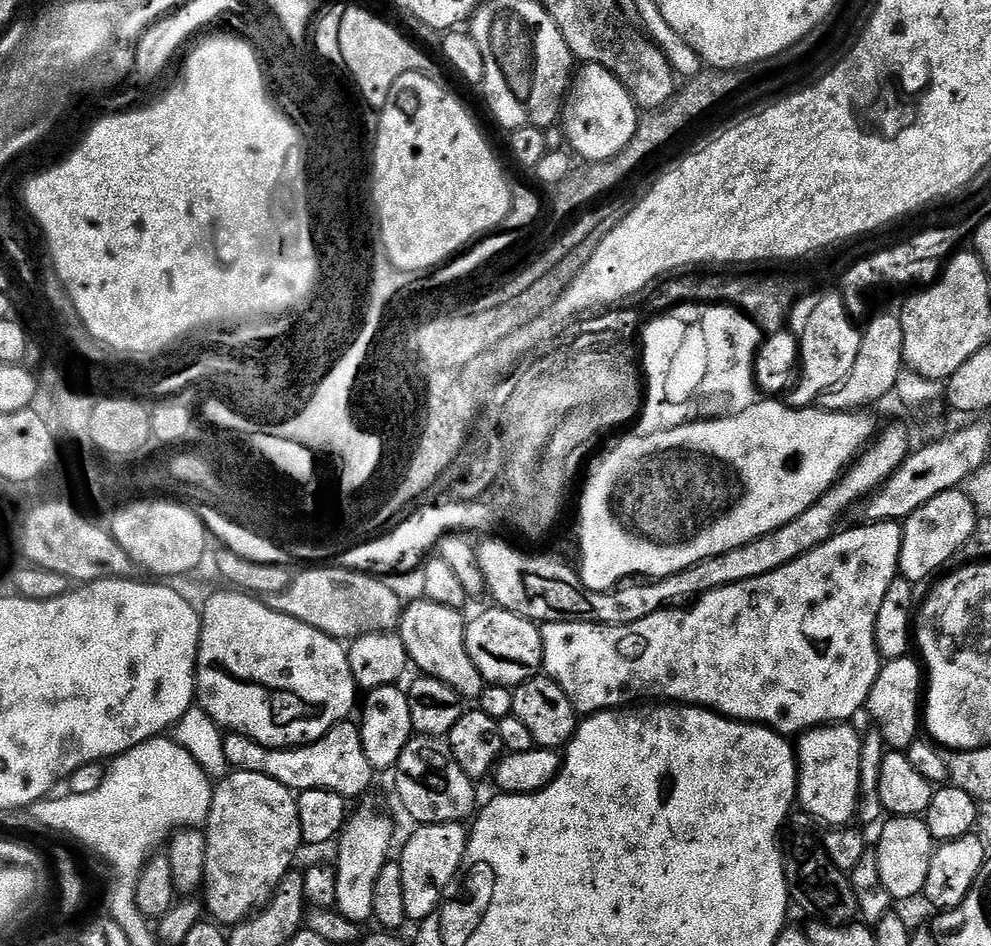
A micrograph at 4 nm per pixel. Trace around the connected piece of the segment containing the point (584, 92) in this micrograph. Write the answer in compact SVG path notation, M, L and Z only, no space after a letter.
M584 64L581 69L575 73L562 113L567 147L576 156L580 155L584 162L613 160L626 145L632 143L638 127L637 106L632 95L610 70L597 64Z

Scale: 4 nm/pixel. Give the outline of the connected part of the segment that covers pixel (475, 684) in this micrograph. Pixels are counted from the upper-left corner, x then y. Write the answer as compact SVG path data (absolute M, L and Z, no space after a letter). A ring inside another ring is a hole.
M419 598L405 607L400 618L398 635L408 651L409 661L421 668L425 677L444 682L450 690L454 690L461 701L479 701L484 693L486 681L483 674L474 666L474 658L466 650L466 623L465 613L458 609L439 605L427 598Z

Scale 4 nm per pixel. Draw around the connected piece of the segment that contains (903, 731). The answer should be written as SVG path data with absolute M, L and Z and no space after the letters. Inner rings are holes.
M913 657L887 661L880 670L878 678L868 695L866 712L872 715L875 727L884 743L893 751L907 751L920 732L920 705L924 690L924 670L921 663ZM920 702L920 705L918 706Z

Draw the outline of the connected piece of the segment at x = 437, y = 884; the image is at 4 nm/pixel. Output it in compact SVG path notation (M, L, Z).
M463 823L459 824L425 824L417 827L416 833L404 844L398 863L402 870L402 894L406 901L406 914L409 921L422 922L431 912L435 912L445 899L444 891L452 884L456 875L461 875L462 865L468 855L469 829Z

